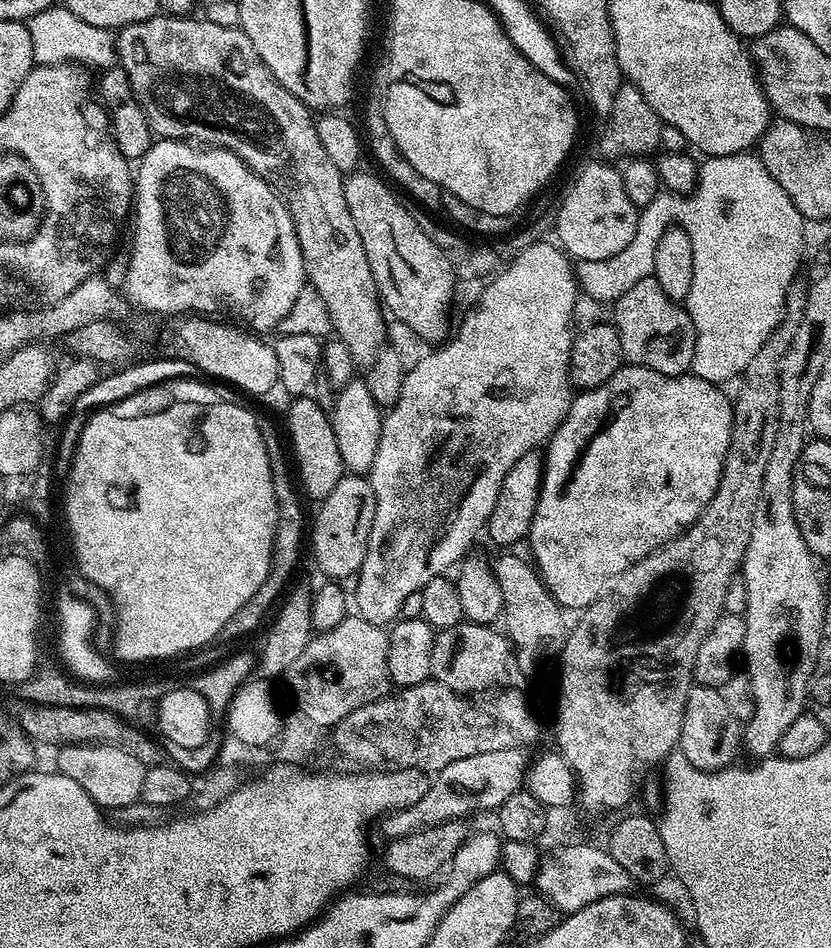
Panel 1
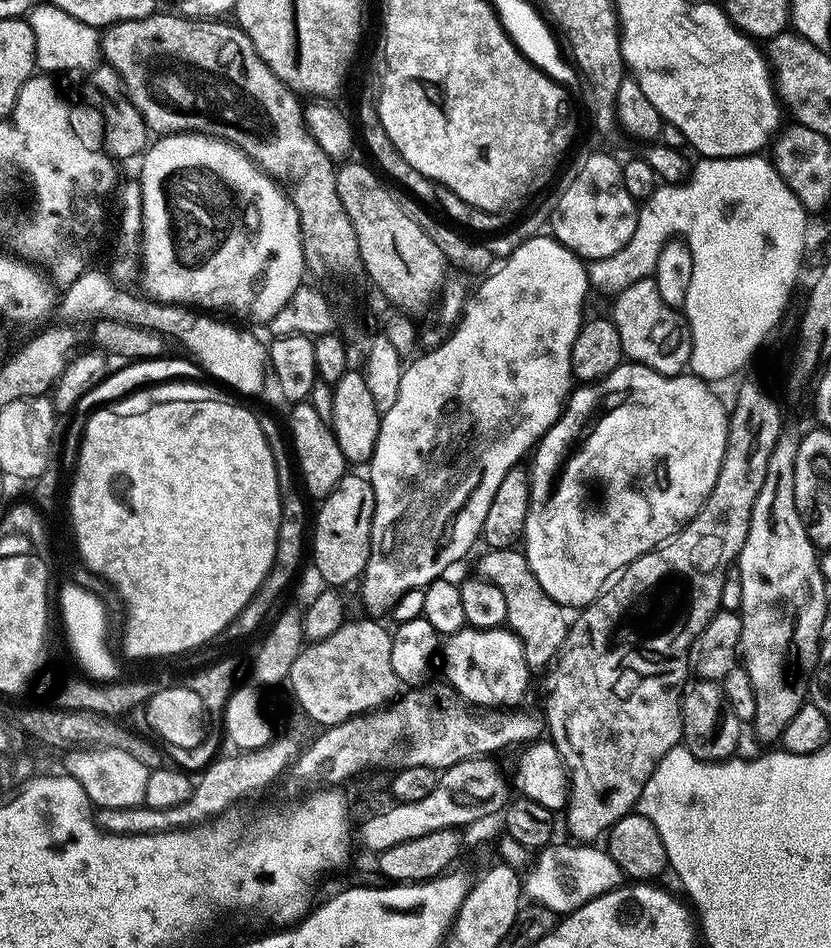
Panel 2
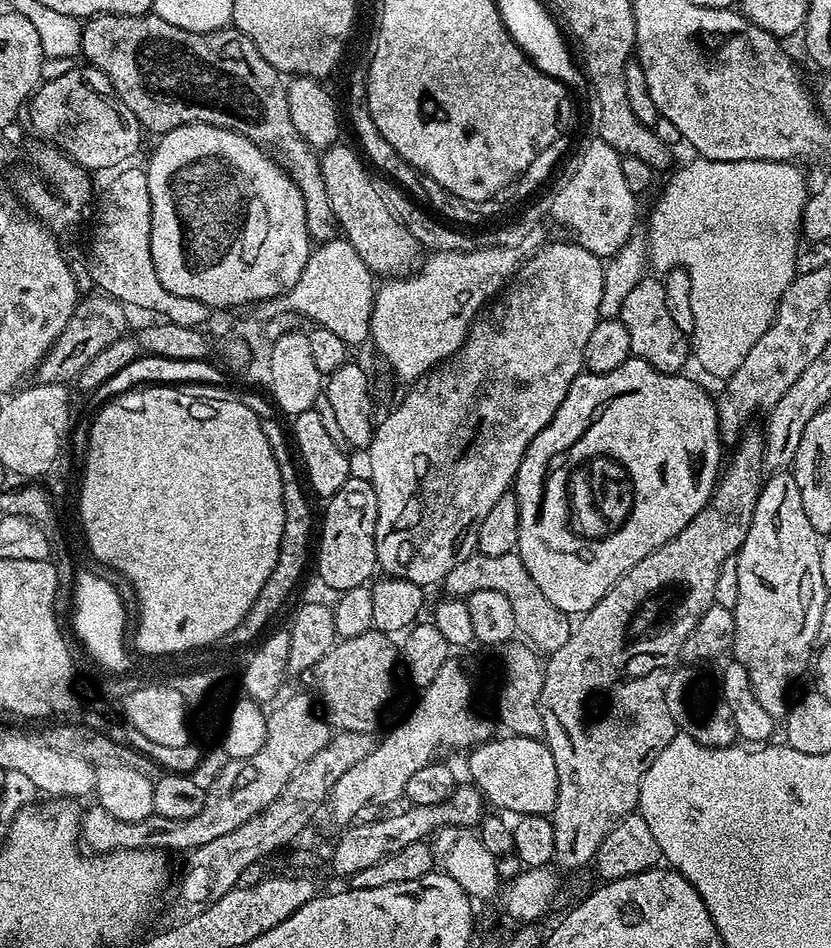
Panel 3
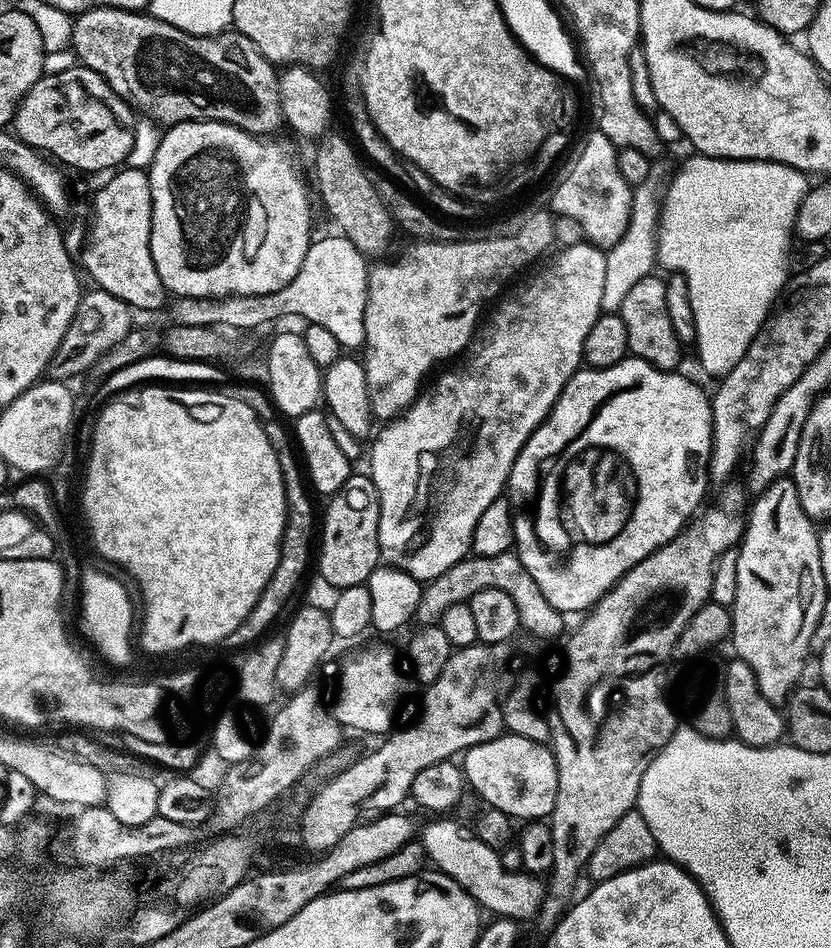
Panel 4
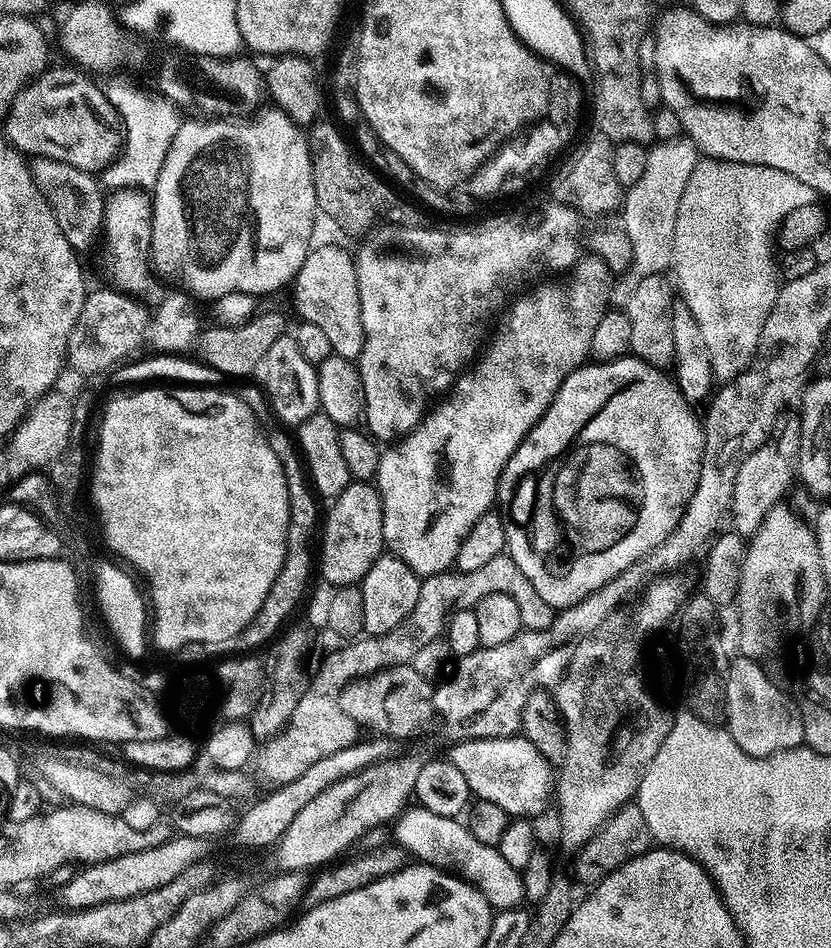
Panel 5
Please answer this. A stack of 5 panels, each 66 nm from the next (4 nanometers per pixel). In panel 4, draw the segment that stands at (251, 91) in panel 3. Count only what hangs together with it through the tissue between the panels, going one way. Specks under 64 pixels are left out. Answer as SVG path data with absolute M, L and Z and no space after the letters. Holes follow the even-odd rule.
M91 8L73 19L70 48L76 51L80 59L77 61L83 67L98 73L129 106L138 110L141 108L150 115L147 117L161 125L217 120L253 134L272 134L276 127L281 127L284 115L277 65L267 60L254 46L254 42L238 31L195 36L140 10L128 12L125 8Z

